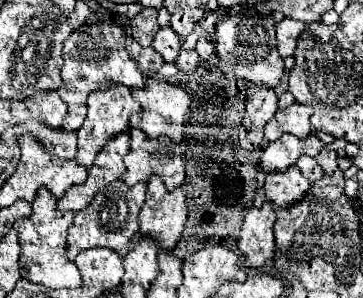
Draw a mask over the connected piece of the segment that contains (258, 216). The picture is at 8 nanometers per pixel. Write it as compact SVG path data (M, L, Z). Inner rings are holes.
M263 203L259 209L253 207L245 215L237 247L243 255L243 267L259 269L269 259L273 259L275 237L273 237L275 209L271 203Z

